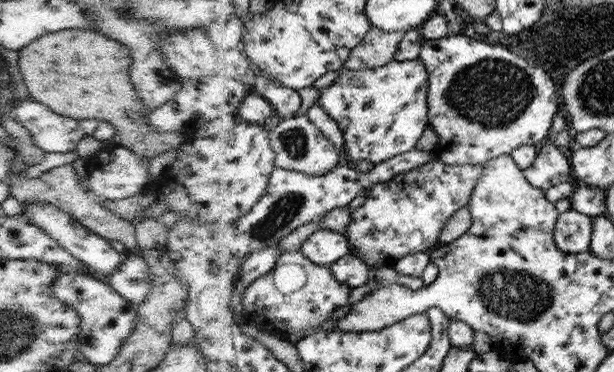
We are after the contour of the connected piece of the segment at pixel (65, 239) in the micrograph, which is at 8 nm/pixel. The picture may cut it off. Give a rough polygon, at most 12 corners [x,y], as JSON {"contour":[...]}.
{"contour":[[46,202],[22,205],[32,225],[109,277],[125,253]]}

